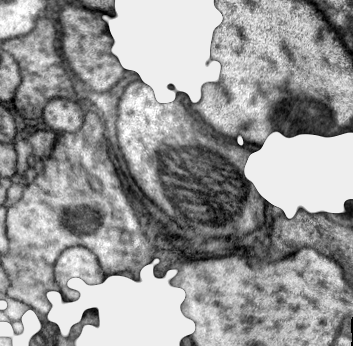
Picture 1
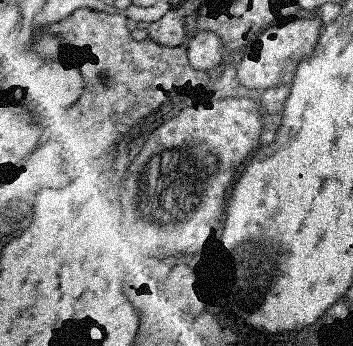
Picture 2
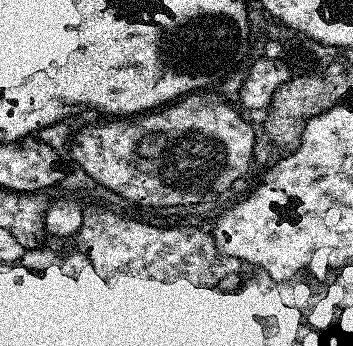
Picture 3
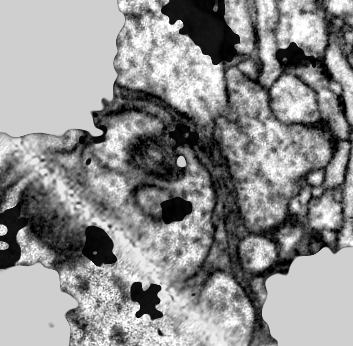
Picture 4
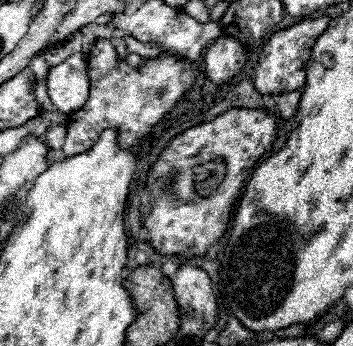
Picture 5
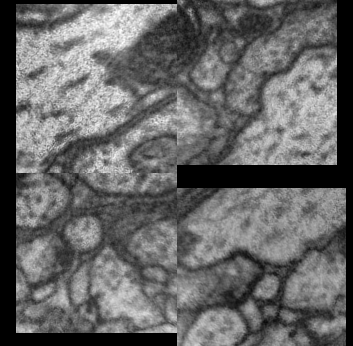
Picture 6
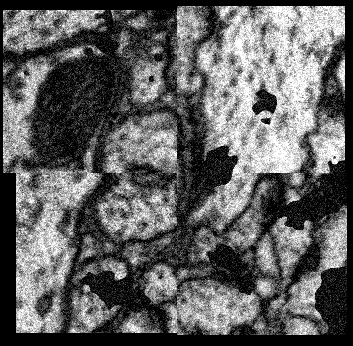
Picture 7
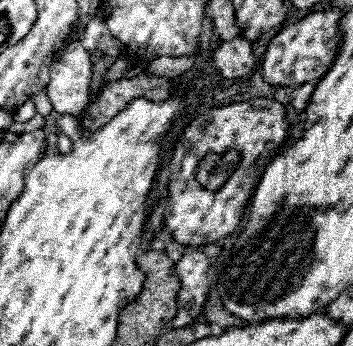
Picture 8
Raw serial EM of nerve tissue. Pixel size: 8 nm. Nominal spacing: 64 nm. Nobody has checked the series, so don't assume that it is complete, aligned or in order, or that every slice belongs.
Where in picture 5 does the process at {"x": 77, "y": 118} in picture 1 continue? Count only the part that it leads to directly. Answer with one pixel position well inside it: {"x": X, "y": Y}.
{"x": 226, "y": 59}

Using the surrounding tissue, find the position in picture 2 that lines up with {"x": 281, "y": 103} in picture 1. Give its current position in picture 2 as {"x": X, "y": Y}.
{"x": 259, "y": 255}

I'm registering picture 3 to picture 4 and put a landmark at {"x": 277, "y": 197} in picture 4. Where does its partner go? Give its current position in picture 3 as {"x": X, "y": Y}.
{"x": 103, "y": 257}

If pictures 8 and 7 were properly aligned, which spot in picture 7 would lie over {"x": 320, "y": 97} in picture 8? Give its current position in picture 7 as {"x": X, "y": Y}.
{"x": 64, "y": 252}

